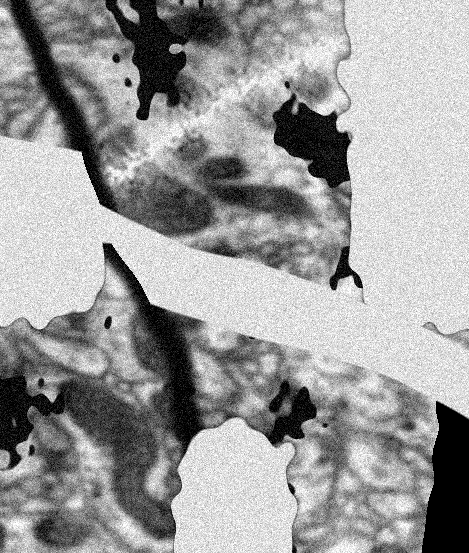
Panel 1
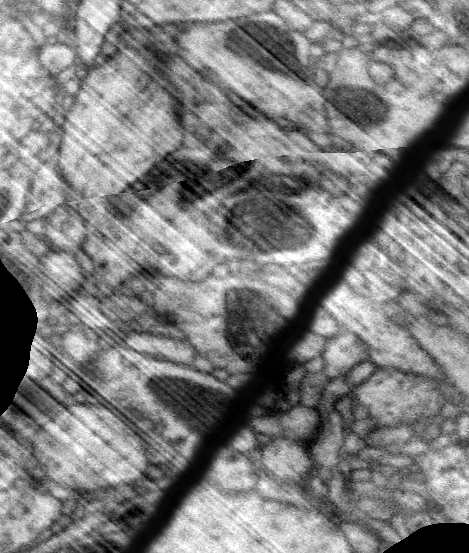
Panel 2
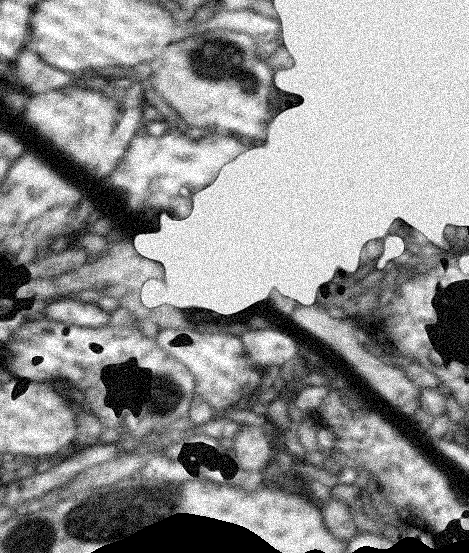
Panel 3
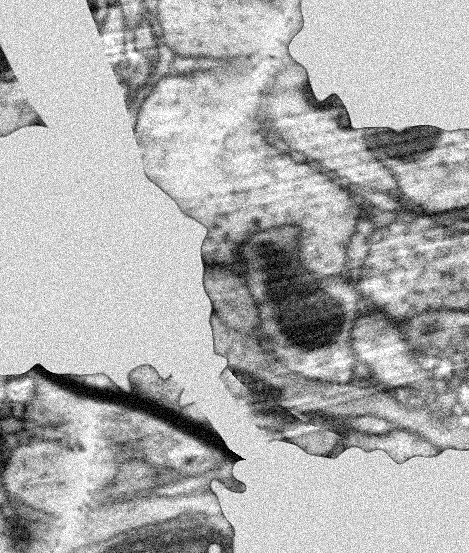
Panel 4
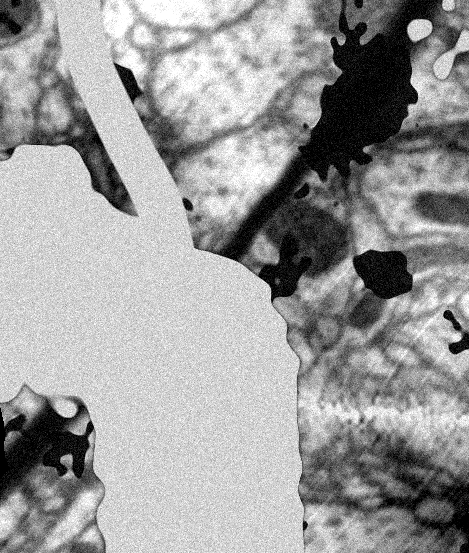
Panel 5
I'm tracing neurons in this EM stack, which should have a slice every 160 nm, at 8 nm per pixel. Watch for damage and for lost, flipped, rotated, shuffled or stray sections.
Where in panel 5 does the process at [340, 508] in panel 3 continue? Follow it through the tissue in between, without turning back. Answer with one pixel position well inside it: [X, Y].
[433, 510]

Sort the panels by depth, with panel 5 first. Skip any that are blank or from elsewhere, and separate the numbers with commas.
5, 4, 3, 2, 1

